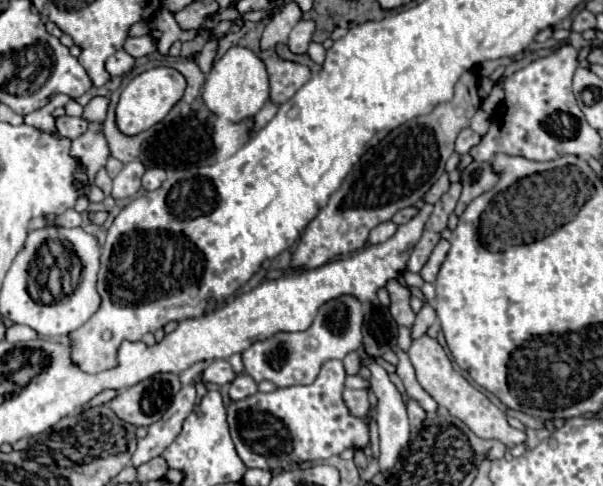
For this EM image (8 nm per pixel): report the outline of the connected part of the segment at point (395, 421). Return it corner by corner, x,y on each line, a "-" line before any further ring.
361,350
361,358
365,360
367,368
371,370
371,390
377,394
377,426
379,426
379,442
381,442
381,454
379,464
381,470
389,470
397,456
401,454
401,448
409,442
409,420
405,412
405,402
395,388
395,384
389,380
389,374
369,356

